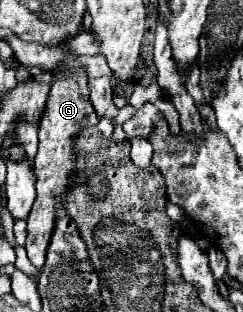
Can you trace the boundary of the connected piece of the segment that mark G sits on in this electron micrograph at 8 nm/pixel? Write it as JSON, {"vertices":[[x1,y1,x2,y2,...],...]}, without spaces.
{"vertices":[[83,70,73,74,61,74,53,84,49,92,49,100,45,106,45,114,41,116,41,128,39,128,39,152,33,160,35,176,37,176,37,200,33,204,33,210,27,218,27,242,25,250,31,260,31,264,41,270,45,262,45,252,49,246,49,238,55,224,55,206,61,204,63,192,67,192,69,174,75,168,75,154,73,154,73,134,83,130,85,126,97,126,99,118,89,102,89,88,87,88,87,76]]}

